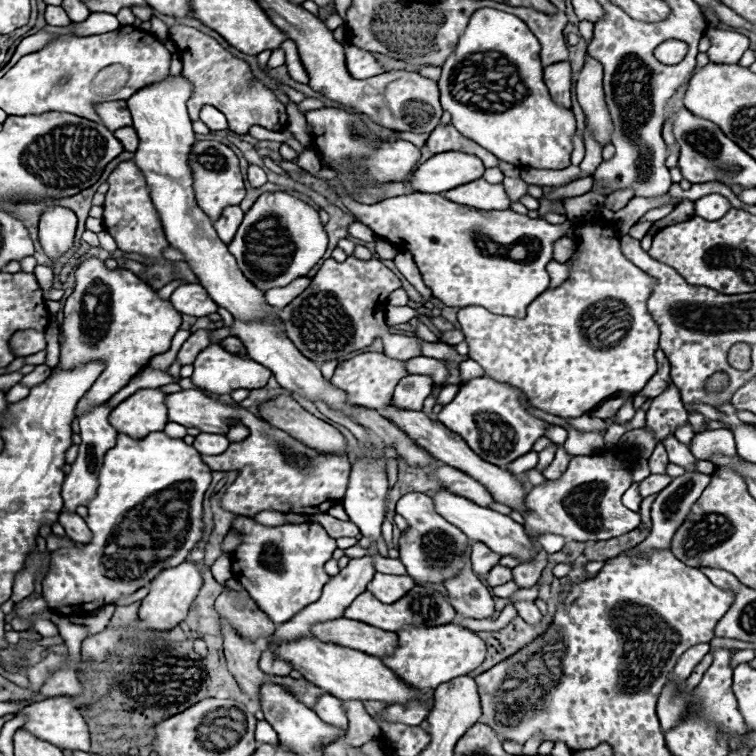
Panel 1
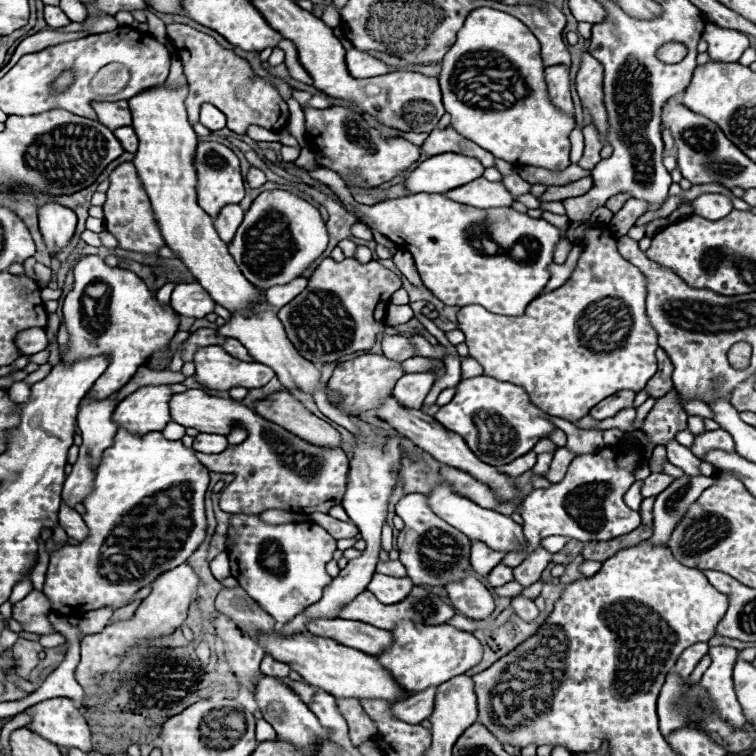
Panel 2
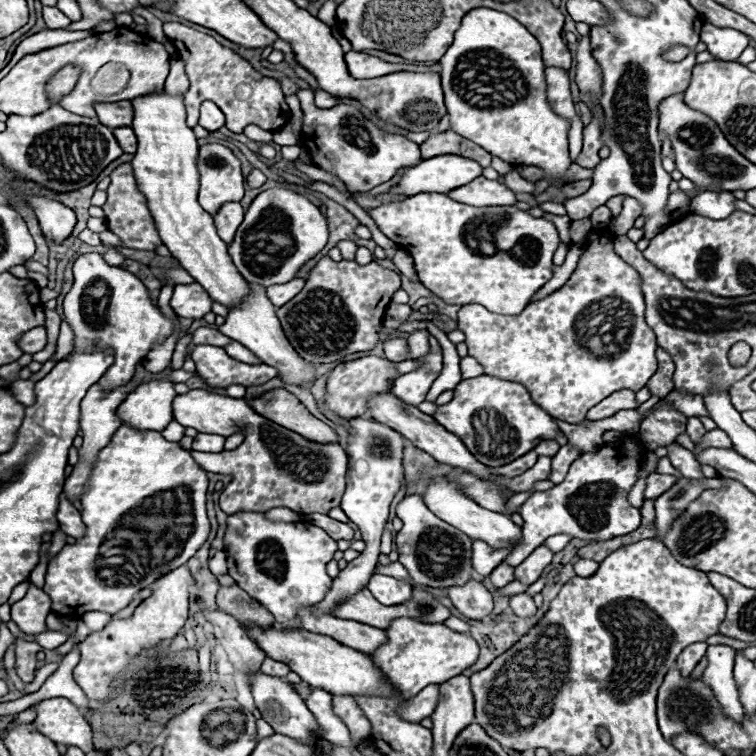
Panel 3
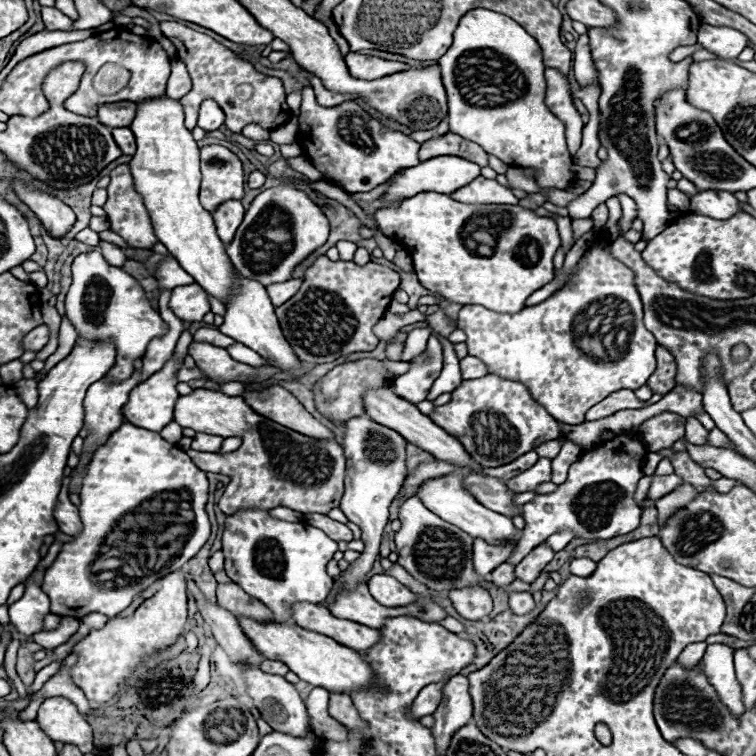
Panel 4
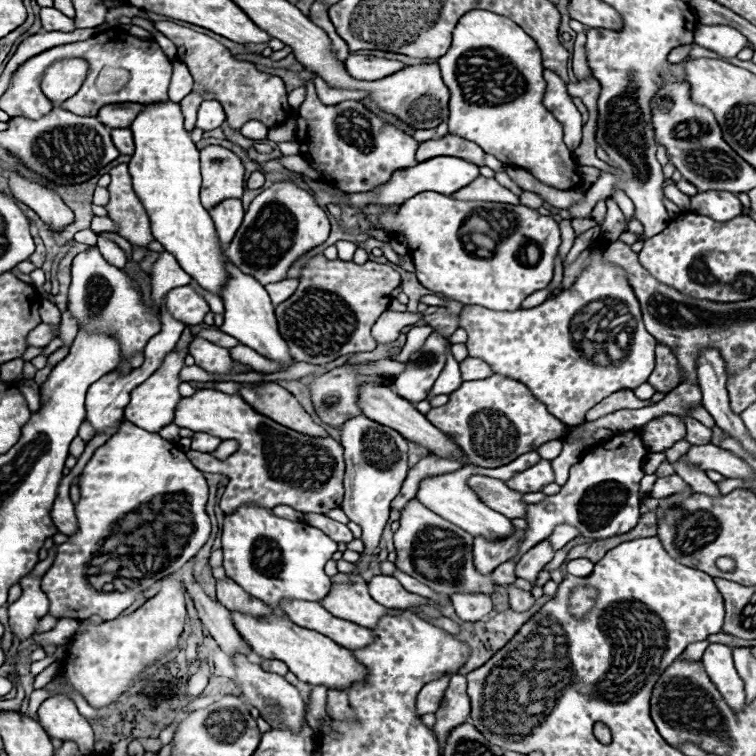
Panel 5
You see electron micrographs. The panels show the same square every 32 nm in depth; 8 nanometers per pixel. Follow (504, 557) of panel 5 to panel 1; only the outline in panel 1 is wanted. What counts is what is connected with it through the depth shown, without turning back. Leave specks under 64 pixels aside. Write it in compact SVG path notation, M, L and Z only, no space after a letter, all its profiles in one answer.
M476 542L472 546L472 570L476 570L476 574L484 576L488 574L488 570L492 570L492 566L496 566L500 560L500 554L492 552L486 544Z

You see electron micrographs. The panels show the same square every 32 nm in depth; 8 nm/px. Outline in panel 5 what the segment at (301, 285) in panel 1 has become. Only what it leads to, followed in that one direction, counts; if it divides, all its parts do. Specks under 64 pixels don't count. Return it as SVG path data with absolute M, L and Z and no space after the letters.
M288 278L288 280L274 282L274 284L266 286L266 290L268 290L270 298L272 298L272 304L274 304L274 306L278 306L280 302L288 300L288 298L290 298L290 294L292 294L292 292L296 292L298 284L300 284L298 280L294 280L294 278Z

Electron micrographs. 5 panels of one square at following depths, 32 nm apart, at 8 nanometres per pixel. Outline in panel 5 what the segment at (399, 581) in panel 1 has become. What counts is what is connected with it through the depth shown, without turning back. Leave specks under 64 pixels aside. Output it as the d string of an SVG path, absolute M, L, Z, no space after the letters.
M384 574L374 576L368 582L368 586L372 598L386 608L410 608L424 602L422 596L404 590L404 586L394 576L384 576Z

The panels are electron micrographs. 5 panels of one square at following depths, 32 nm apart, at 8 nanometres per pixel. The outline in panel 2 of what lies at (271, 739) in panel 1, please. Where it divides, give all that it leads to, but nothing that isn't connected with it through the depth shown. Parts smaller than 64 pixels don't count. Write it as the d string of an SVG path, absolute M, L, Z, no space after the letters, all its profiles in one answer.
M258 720L258 726L256 726L256 740L258 742L268 742L268 740L274 740L276 734L274 730L270 728L270 724L266 720Z

